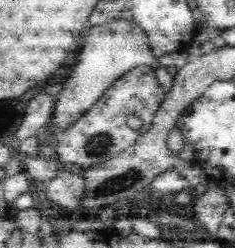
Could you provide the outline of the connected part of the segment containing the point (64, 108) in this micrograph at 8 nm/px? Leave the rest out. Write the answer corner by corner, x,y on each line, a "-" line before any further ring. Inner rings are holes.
115,18
99,27
91,27
85,44
81,48
79,60
73,66
69,78
57,94
51,116
47,124
47,136
38,138
38,150
35,158
45,162
59,162
58,136
75,124
86,111
90,111
104,95
104,92
132,68
151,65
154,62
152,49
146,32
130,18

